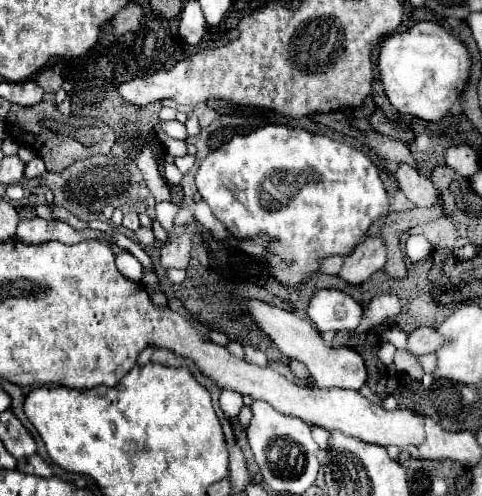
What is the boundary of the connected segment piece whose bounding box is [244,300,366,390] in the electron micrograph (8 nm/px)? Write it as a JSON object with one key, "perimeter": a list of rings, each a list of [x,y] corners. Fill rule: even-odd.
{"perimeter":[[[248,300],[244,302],[244,308],[248,308],[254,322],[276,342],[276,346],[282,350],[284,356],[300,360],[306,364],[314,384],[318,388],[348,388],[348,390],[360,390],[366,382],[366,368],[360,354],[348,346],[328,346],[320,332],[314,330],[314,324],[298,318],[294,312],[280,310],[276,306],[270,306],[260,300]]]}

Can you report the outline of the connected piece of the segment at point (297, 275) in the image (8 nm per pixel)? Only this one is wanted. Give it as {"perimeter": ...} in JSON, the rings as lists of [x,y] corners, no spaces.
{"perimeter":[[[268,124],[268,126],[262,126],[262,128],[256,128],[254,132],[246,134],[246,136],[234,136],[230,138],[228,142],[224,142],[222,146],[210,150],[210,154],[200,162],[200,168],[196,172],[196,188],[198,192],[202,194],[202,198],[208,202],[208,206],[212,208],[214,216],[240,240],[244,238],[252,238],[252,236],[260,236],[260,234],[266,234],[268,238],[272,238],[272,242],[268,242],[266,246],[266,252],[268,252],[268,258],[272,258],[274,264],[292,264],[292,268],[284,268],[284,270],[268,270],[268,276],[278,280],[280,284],[284,284],[288,290],[296,290],[300,288],[308,278],[312,278],[314,274],[320,272],[320,260],[326,258],[326,256],[348,256],[350,252],[354,252],[354,248],[364,240],[368,228],[382,216],[386,216],[390,212],[390,206],[388,206],[388,194],[384,190],[384,184],[380,180],[380,174],[378,174],[378,168],[374,166],[374,162],[360,150],[352,148],[352,146],[346,146],[346,144],[340,144],[336,140],[332,140],[330,136],[324,136],[324,134],[310,134],[302,128],[288,128],[288,126],[280,126],[280,124]]]}

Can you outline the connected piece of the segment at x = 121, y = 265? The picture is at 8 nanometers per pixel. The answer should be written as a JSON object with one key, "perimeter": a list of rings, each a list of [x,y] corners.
{"perimeter":[[[118,252],[116,266],[128,280],[136,280],[136,282],[142,280],[142,264],[130,252]]]}

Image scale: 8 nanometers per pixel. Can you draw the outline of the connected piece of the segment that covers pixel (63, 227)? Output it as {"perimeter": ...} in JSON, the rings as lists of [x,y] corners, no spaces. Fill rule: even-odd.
{"perimeter":[[[28,218],[18,224],[18,238],[28,244],[40,244],[40,240],[60,240],[62,244],[76,244],[88,240],[86,230],[74,230],[70,224],[60,220],[44,220],[44,218]]]}

